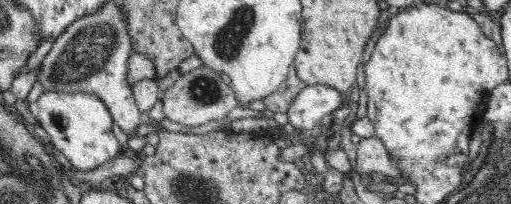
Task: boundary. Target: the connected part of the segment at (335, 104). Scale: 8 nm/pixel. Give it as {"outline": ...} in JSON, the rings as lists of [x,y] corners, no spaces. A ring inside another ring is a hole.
{"outline":[[[327,85],[306,86],[288,108],[288,121],[300,129],[312,129],[340,107],[344,95]]]}

